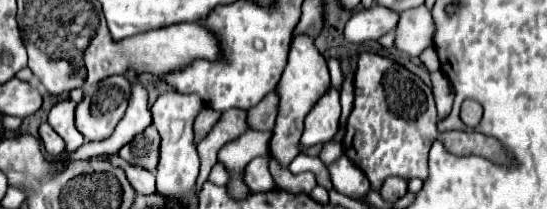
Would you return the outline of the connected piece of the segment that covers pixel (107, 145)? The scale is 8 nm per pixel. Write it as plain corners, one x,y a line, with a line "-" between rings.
127,72
127,78
133,86
133,94
129,100
129,108
123,116
123,120
117,124
115,132
99,142
87,142
77,152
67,156
67,160
87,160
101,154
115,154
125,144
129,144
137,134
143,134
145,128
151,124
151,112
147,104
147,92
145,88
135,80
135,72

